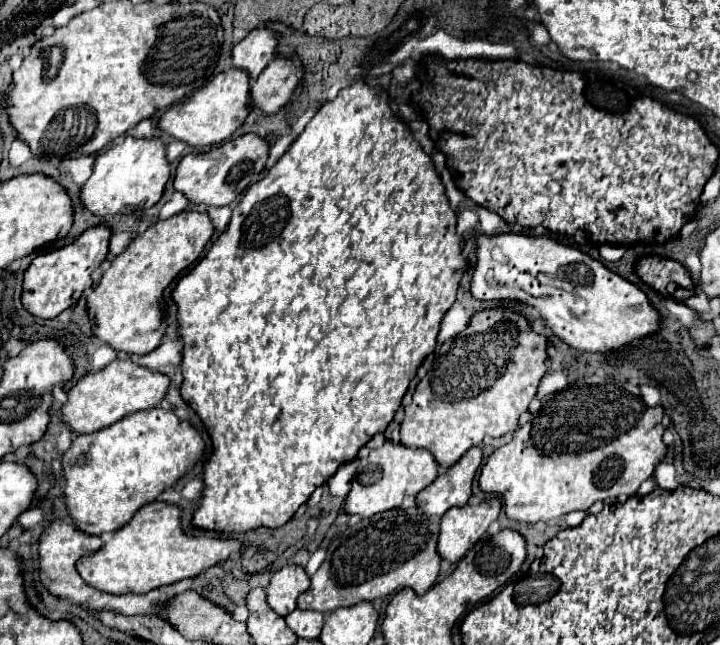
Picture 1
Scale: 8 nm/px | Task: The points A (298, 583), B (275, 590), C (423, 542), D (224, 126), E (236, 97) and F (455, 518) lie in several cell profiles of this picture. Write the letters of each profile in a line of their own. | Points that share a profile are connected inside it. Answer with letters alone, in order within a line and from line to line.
A B
C
D E
F

